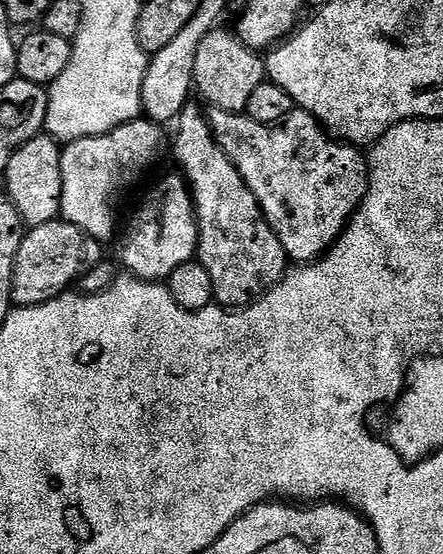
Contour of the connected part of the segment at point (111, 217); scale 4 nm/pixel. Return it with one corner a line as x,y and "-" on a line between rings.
141,117
114,128
108,135
95,135
67,144
62,150
62,205
60,206
62,218
70,225
78,225
78,229
90,233
90,237
95,239
107,241
112,234
115,236
118,231
116,194
123,189
127,179
132,183
138,182
163,157
167,147
169,150
170,135
169,132
167,135
164,131
167,130
153,119

